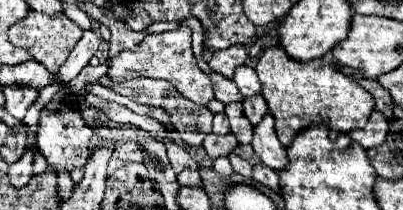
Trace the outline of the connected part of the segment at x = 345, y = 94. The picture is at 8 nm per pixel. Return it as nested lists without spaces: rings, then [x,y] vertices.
[[[269,47],[259,57],[255,71],[263,83],[261,95],[275,117],[275,131],[283,147],[289,147],[295,135],[311,125],[327,125],[331,137],[361,129],[375,109],[375,99],[361,85],[323,59],[297,63],[281,47]]]

